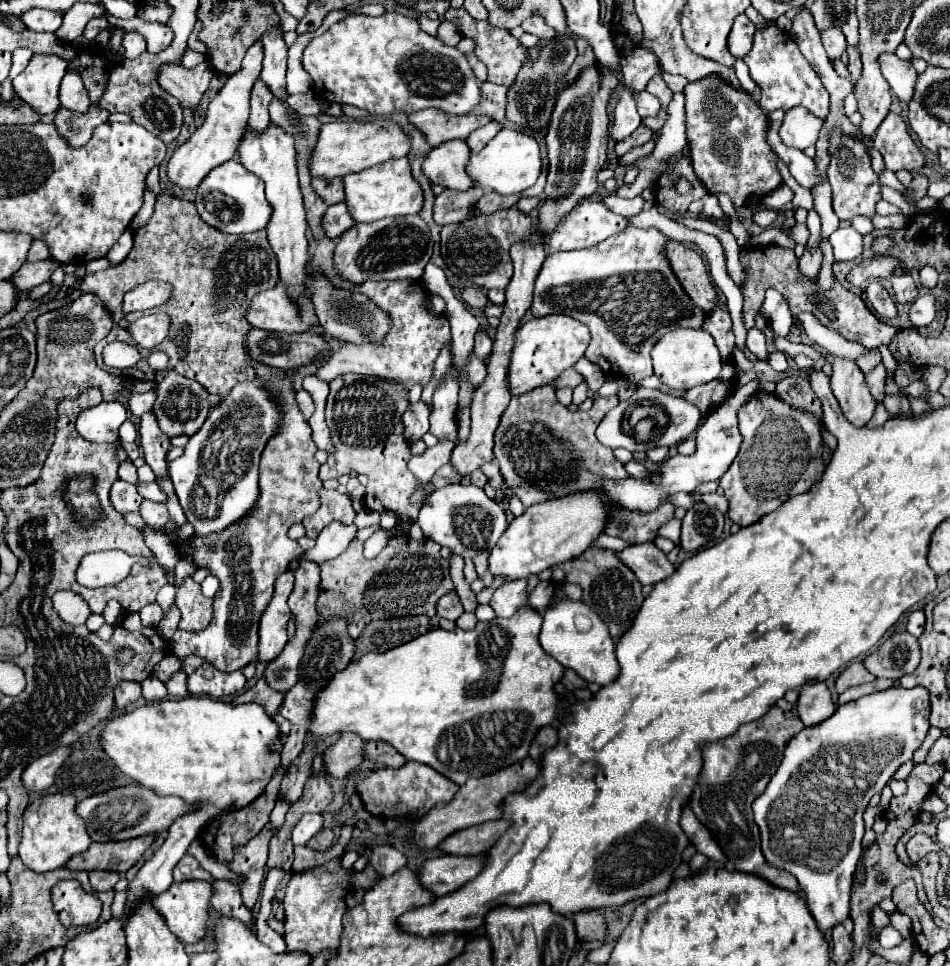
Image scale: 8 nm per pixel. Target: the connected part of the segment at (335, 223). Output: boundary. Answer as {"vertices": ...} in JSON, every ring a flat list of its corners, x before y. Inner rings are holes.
{"vertices":[[336,203,336,205,328,207,328,211,324,215,324,229,326,229,328,237,338,239,342,233,346,233,346,229,350,229,354,225,356,225,356,221,354,221,354,217,350,217,346,203]]}

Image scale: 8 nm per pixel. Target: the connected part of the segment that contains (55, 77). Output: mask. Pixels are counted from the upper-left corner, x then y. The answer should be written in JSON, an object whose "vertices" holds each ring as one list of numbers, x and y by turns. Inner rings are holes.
{"vertices":[[34,55,28,67,12,79,14,91,34,111,46,115,58,109,58,87,66,75,66,61,54,55]]}

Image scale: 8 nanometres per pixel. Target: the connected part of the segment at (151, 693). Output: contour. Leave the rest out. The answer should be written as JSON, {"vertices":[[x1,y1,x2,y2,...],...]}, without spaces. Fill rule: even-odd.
{"vertices":[[154,675,148,677,144,683,142,683,142,697,146,703,156,703,156,701,164,701,168,697,168,689,162,681,158,681]]}

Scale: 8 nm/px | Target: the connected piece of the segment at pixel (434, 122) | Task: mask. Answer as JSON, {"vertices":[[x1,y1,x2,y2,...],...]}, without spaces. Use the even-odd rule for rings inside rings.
{"vertices":[[422,109,410,115,410,121,424,131,426,141,436,147,452,139,466,139,472,131,484,127,492,121,486,115,462,115,462,117,446,117,446,113,438,113,438,109]]}

